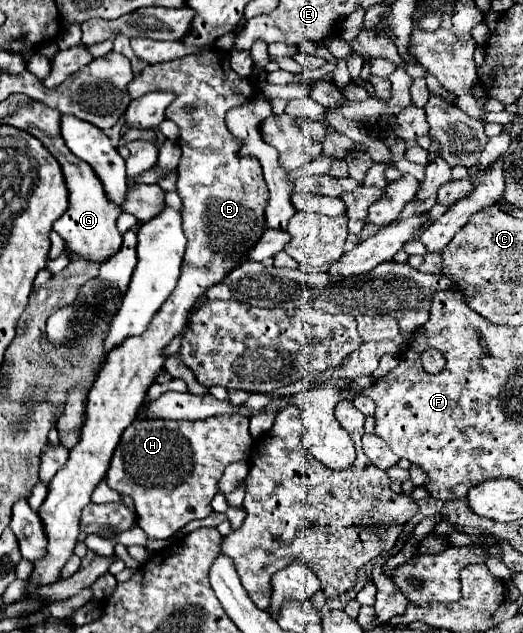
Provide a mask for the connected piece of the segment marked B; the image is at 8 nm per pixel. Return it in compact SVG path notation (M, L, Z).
M208 48L172 62L146 66L142 74L128 84L132 98L160 90L170 90L176 94L174 102L166 108L166 118L172 120L180 130L178 146L182 150L182 158L178 164L178 194L182 198L182 226L188 238L182 274L178 286L162 304L162 310L154 314L146 332L128 338L122 342L122 346L112 350L106 356L94 386L90 388L80 442L74 446L74 450L70 450L66 466L52 478L48 486L48 498L38 510L48 534L48 552L46 562L42 562L42 566L38 566L38 570L32 574L36 586L24 592L24 596L34 594L38 586L56 582L60 578L62 566L74 554L80 534L82 510L90 504L94 488L106 478L112 452L120 442L122 432L136 420L148 388L156 382L156 376L166 362L164 348L176 334L182 332L192 304L210 286L218 284L232 268L236 268L242 260L242 254L246 254L246 246L252 246L254 240L262 236L264 206L268 202L262 166L258 158L238 154L242 140L234 138L234 134L230 134L226 128L226 112L234 106L254 100L258 94L256 82L232 70L228 52Z

